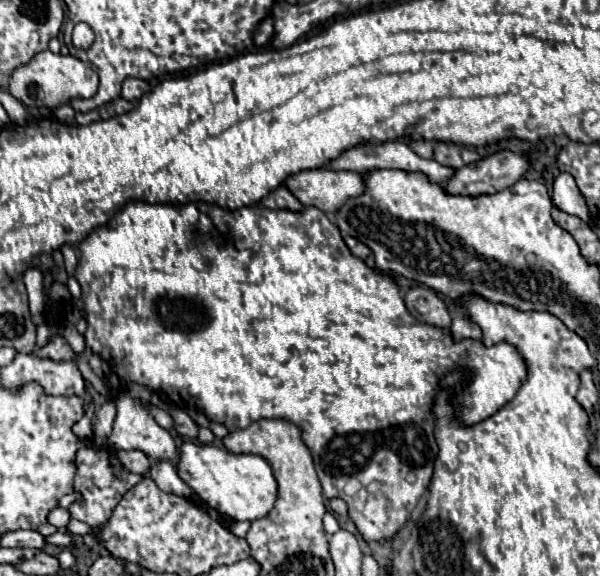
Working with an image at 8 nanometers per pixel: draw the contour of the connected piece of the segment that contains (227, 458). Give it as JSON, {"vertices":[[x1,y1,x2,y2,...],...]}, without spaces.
{"vertices":[[184,442,180,448,180,464,178,464,180,478,214,510,218,510,222,516,228,516,232,520,260,520,268,516,268,512,274,508,278,498,278,484,272,472,272,466,268,460,264,460,258,454,234,454,226,448,218,448,212,444,196,446,192,442]]}

